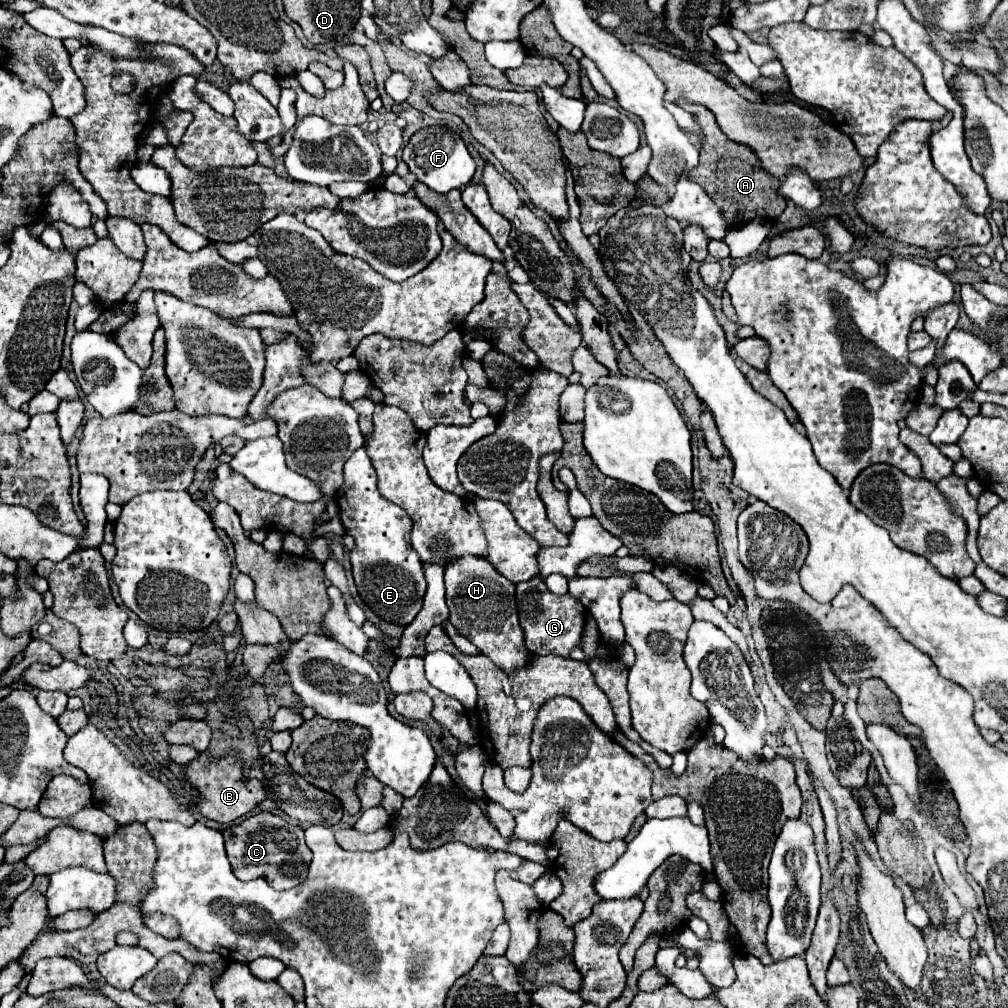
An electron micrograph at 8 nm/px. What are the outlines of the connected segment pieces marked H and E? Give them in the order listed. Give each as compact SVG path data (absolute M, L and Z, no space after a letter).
M460 556L460 560L452 560L452 564L446 568L444 580L446 580L446 604L450 608L450 622L454 624L458 634L468 638L484 656L488 656L504 672L522 668L528 662L528 650L524 646L524 634L518 624L518 610L514 598L516 586L508 582L508 578L498 574L492 568L492 564L480 556Z
M358 448L348 462L344 464L344 484L334 496L338 508L340 508L340 518L346 528L346 532L354 538L354 548L350 552L350 562L352 562L352 576L358 588L360 598L364 604L378 614L382 620L392 620L396 624L410 624L416 614L422 608L424 602L424 592L426 592L426 578L422 572L420 558L416 556L416 550L410 544L410 532L412 532L412 520L410 516L396 504L388 502L376 488L376 470L366 454L366 448Z

